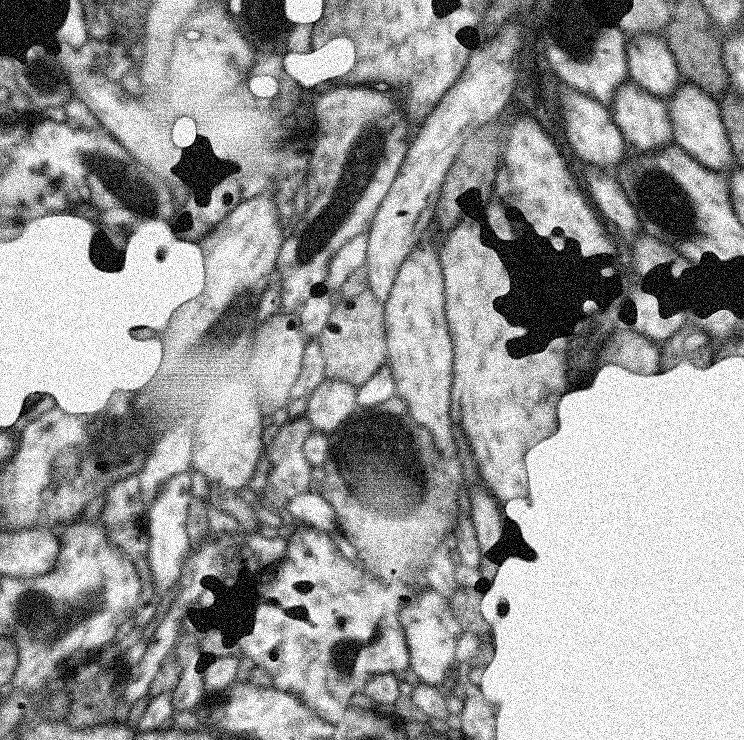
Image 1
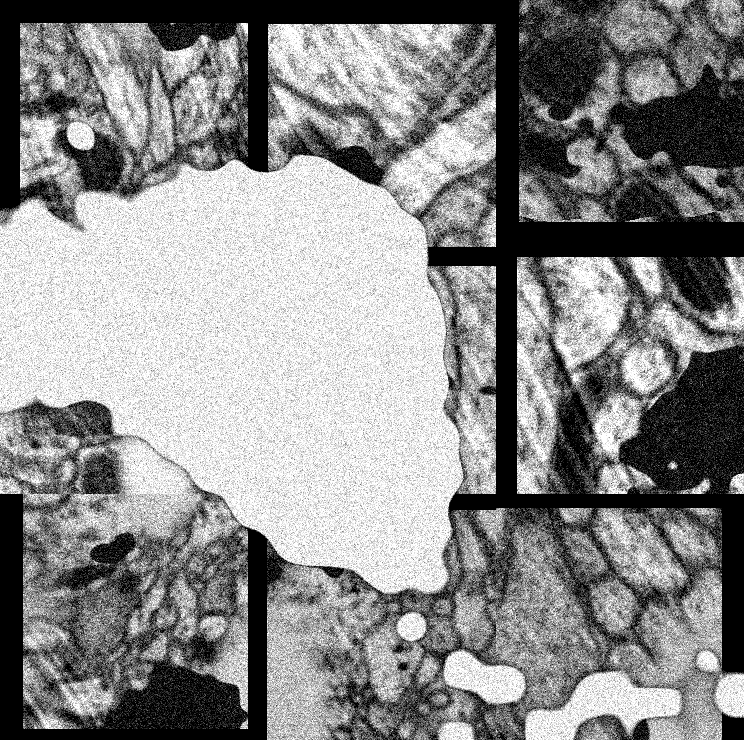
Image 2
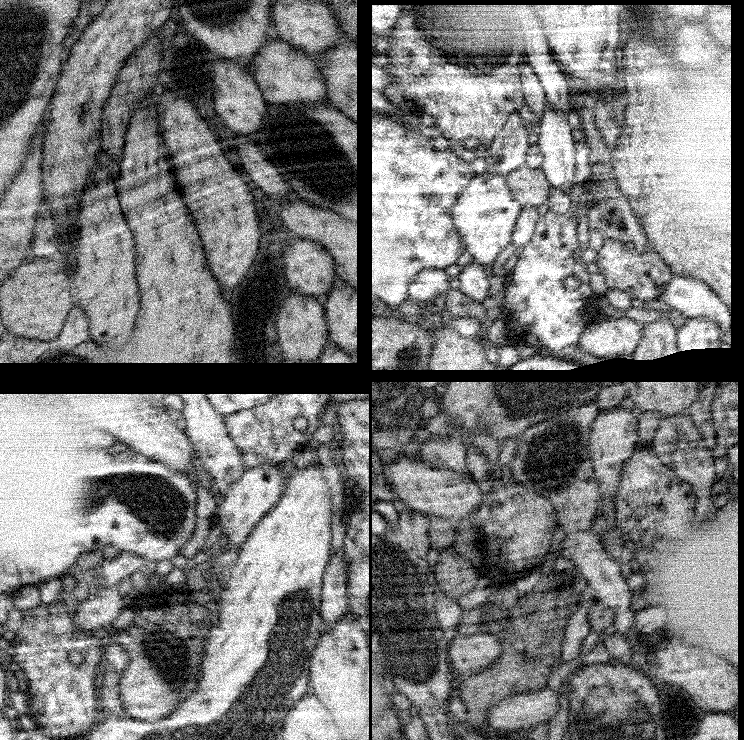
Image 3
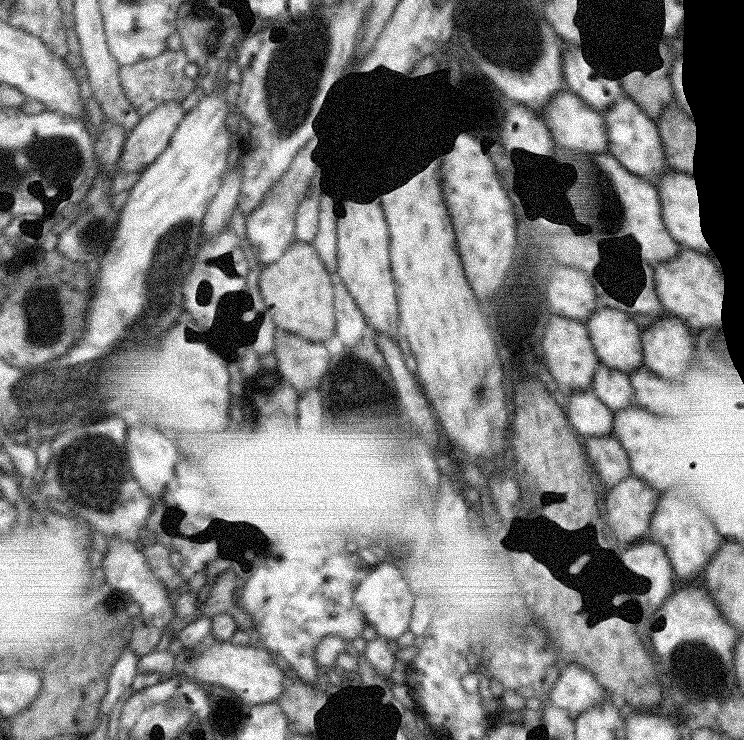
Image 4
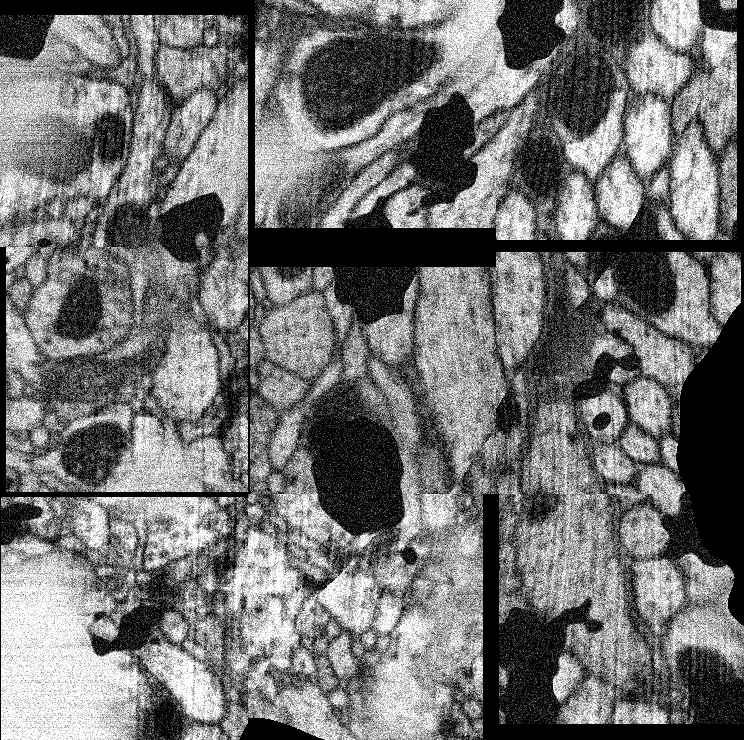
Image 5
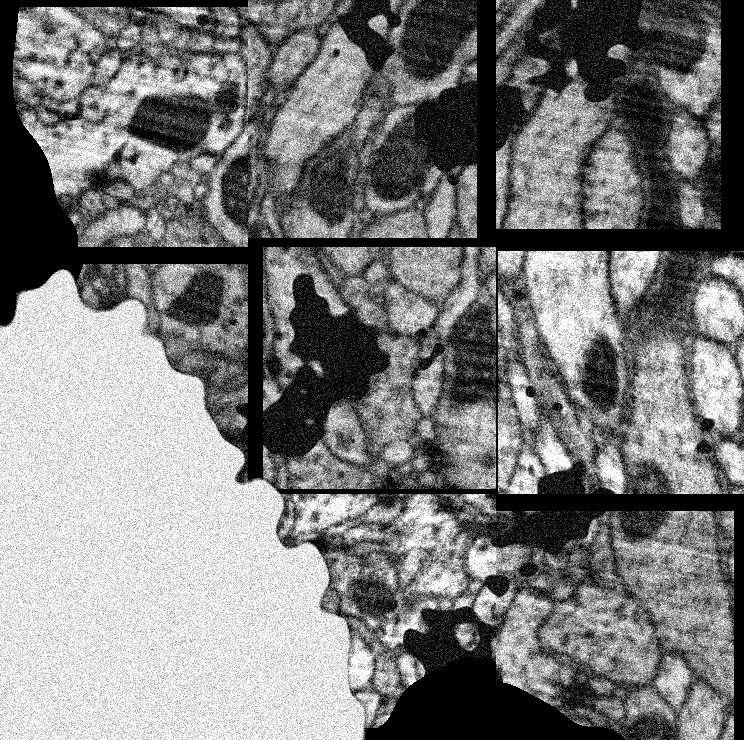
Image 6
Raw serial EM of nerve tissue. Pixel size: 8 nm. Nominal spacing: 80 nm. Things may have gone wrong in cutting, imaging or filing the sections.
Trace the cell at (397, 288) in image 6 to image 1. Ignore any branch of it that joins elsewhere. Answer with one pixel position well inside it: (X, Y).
(331, 404)

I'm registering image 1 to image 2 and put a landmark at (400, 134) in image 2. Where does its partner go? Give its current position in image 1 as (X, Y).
(443, 71)

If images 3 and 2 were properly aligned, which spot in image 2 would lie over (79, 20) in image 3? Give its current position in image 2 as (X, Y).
(391, 147)

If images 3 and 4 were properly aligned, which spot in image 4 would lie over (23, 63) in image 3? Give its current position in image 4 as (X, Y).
(300, 101)

